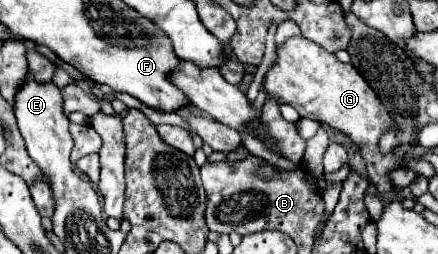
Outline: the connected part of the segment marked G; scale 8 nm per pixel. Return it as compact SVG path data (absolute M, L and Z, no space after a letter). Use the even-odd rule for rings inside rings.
M292 37L278 49L278 63L266 73L264 87L268 97L292 105L300 117L318 121L350 137L350 141L360 149L368 179L376 187L378 195L390 193L390 173L402 165L402 159L394 153L380 153L378 141L386 131L394 129L396 123L388 115L378 95L350 63L338 61L336 55L304 37Z

